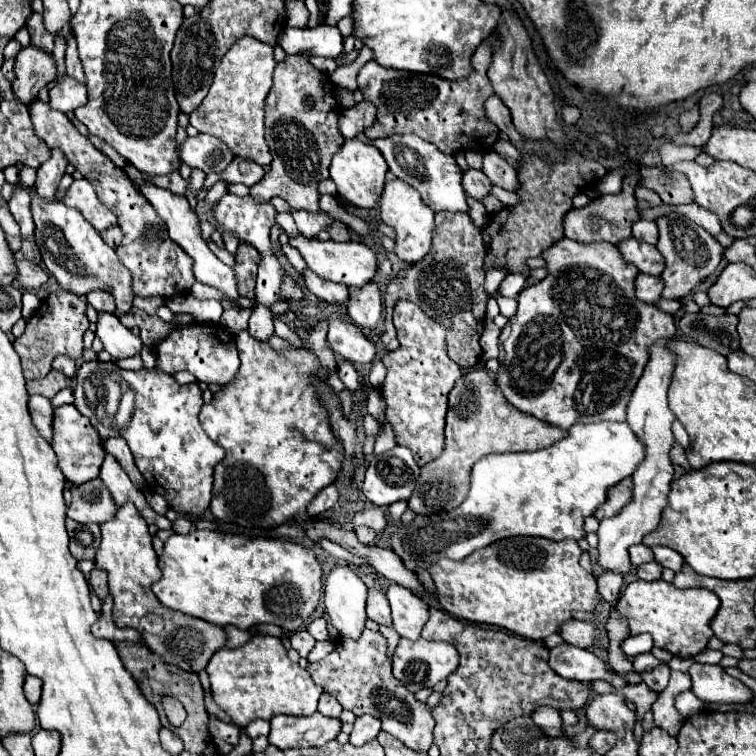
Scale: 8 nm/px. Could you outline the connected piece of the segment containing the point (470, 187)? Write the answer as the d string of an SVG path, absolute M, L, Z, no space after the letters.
M471 168L471 170L463 172L463 188L465 188L467 196L471 196L473 200L481 202L485 196L489 196L491 182L481 170L473 170Z

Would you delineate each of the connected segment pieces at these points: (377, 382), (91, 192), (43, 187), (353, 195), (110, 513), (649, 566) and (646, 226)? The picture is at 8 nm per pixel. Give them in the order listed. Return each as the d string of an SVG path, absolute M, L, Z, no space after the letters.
M377 360L377 362L373 362L371 374L369 374L369 382L371 382L373 388L381 388L383 380L385 380L385 366L383 366L383 362Z
M85 178L73 180L73 184L63 194L63 204L79 210L87 218L87 222L99 232L117 224L115 214L103 202L99 202L95 188Z
M53 150L51 158L37 168L37 180L35 180L33 188L39 194L39 198L51 200L55 196L55 192L59 188L59 182L65 174L65 168L67 168L67 160L65 160L63 152Z
M355 138L355 140L343 142L339 152L333 156L329 170L331 170L331 180L337 184L339 196L343 196L347 202L351 202L357 208L375 208L377 200L383 192L385 174L389 168L383 160L383 154L375 146L369 146Z
M99 478L75 486L71 494L73 494L73 502L67 508L67 516L79 524L91 524L91 522L103 524L111 520L117 512L117 506L111 500L107 486L99 482Z
M647 562L647 564L641 564L637 566L637 576L641 580L659 580L661 578L661 572L663 572L663 566L659 566L657 562Z
M639 220L633 224L633 236L647 244L657 244L657 238L659 238L657 224L653 220Z

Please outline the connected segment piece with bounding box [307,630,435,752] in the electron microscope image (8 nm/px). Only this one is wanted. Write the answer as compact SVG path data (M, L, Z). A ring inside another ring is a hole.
M365 630L359 640L341 638L335 644L335 650L313 664L307 664L307 672L313 682L323 686L323 690L339 700L345 710L351 710L355 716L371 714L381 720L383 730L399 738L407 748L417 752L427 752L433 744L435 720L431 708L421 704L395 676L391 674L391 664L387 660L387 642L379 632Z

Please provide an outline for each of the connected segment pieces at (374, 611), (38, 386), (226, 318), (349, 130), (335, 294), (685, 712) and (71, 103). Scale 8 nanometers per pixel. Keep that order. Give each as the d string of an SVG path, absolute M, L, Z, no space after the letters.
M369 590L367 616L371 620L375 620L379 626L391 626L391 608L389 608L389 600L383 592Z
M51 370L45 378L29 380L29 382L27 382L27 392L29 392L29 396L41 394L41 396L45 396L45 398L53 398L59 390L69 388L69 386L71 386L71 378L69 378L69 376L65 376L65 374L59 372L59 370Z
M229 308L224 310L219 325L231 334L237 334L238 331L248 328L248 320L252 314L253 309L237 310L236 308Z
M361 102L341 112L339 132L343 134L343 138L355 138L359 132L369 128L373 122L375 122L375 106L371 102Z
M309 268L303 270L303 280L305 280L305 286L309 288L309 292L313 292L317 298L321 298L325 302L335 304L335 302L345 302L349 298L347 286L335 284L331 280L323 280L315 272L311 272Z
M685 690L683 694L677 696L675 708L679 710L679 714L683 718L689 718L689 716L695 716L695 714L699 714L703 710L703 702L691 690Z
M65 76L55 88L49 90L49 106L63 112L63 114L69 114L73 112L75 108L87 104L87 86Z

